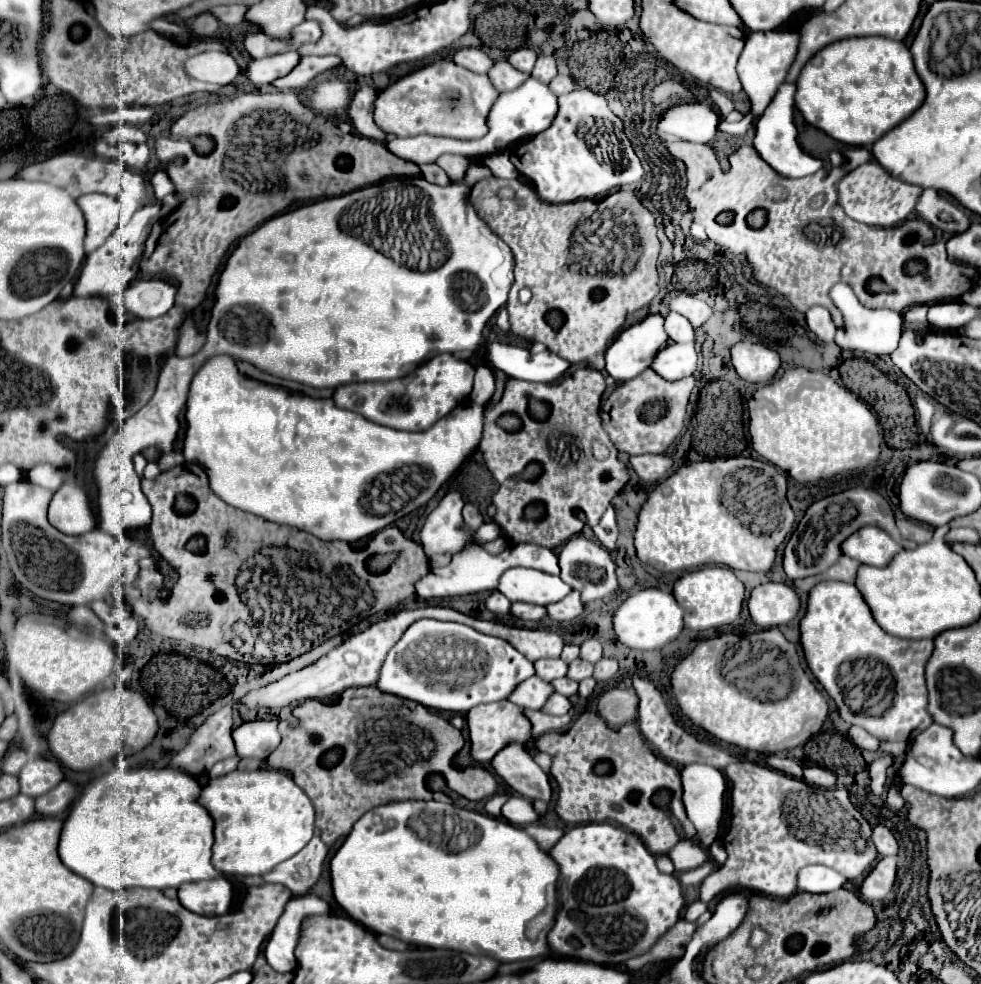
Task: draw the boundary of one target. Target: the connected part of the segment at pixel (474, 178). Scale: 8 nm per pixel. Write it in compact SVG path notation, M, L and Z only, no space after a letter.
M470 163L470 171L468 171L468 179L462 179L462 183L464 185L468 185L468 187L472 187L472 185L476 185L478 181L482 181L482 179L486 179L486 177L490 177L492 173L490 173L490 169L484 165L484 163Z

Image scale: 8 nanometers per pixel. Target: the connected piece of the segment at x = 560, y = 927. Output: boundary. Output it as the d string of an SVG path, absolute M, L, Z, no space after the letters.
M578 825L566 831L548 855L560 867L560 909L550 929L550 947L560 957L616 965L646 953L682 917L684 899L678 879L660 873L644 843L618 825Z

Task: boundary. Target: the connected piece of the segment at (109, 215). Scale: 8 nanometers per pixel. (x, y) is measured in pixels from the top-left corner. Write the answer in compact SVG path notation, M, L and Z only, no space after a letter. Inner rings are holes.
M102 193L80 195L76 203L82 209L86 219L84 249L86 253L92 253L100 245L104 245L104 241L118 229L120 207L114 197L102 195Z

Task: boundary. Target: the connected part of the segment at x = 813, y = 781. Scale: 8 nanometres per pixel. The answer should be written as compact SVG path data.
M806 767L804 769L804 781L816 787L824 787L824 789L832 789L836 785L836 775L832 771L826 771L822 767Z

